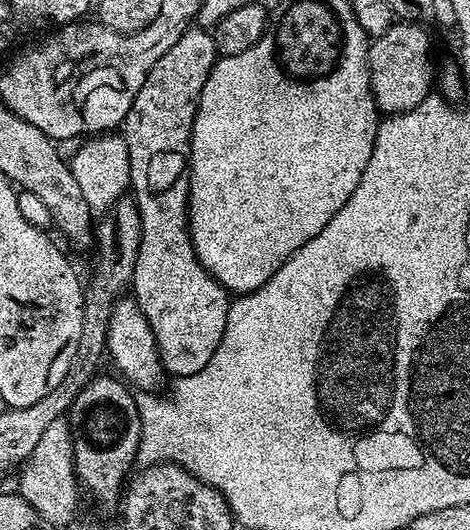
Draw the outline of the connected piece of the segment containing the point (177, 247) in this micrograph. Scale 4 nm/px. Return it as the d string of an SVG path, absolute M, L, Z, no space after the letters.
M196 26L189 27L183 35L178 36L169 45L169 49L163 54L163 58L159 58L159 62L155 62L155 66L147 74L147 82L143 82L139 94L135 94L135 102L131 102L131 110L127 114L123 125L123 139L126 144L127 154L130 156L129 188L133 199L137 201L139 218L142 220L142 241L139 242L139 258L135 262L135 270L133 271L131 296L132 299L137 301L139 310L143 310L143 314L155 334L155 342L157 343L162 366L165 367L166 373L173 378L199 374L199 370L203 370L203 366L207 366L207 362L211 362L211 354L215 354L215 350L223 338L223 330L227 326L227 314L231 303L230 293L226 292L224 286L197 261L195 246L189 233L189 155L191 154L189 141L193 138L193 123L197 117L197 100L201 97L203 86L218 59L212 31Z

